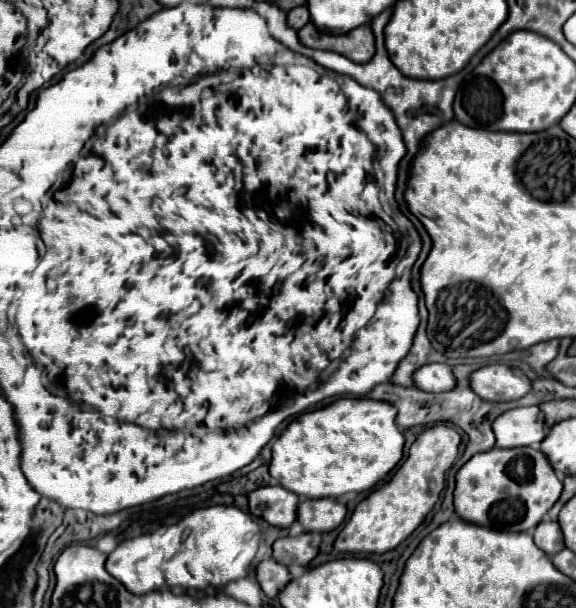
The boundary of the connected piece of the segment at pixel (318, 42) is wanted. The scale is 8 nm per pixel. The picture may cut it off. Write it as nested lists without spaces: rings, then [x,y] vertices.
[[[307,22],[299,30],[299,40],[317,50],[333,50],[347,56],[353,62],[369,62],[375,54],[375,36],[371,26],[359,26],[347,34],[325,34],[315,28],[313,22]]]

